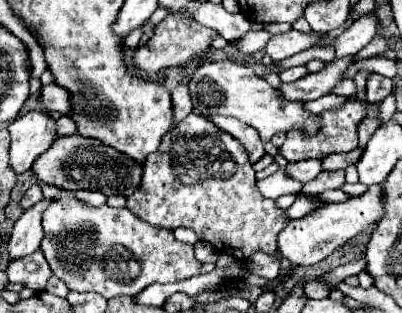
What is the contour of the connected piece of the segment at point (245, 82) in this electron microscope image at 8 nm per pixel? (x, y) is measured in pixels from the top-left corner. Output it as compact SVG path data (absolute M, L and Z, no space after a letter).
M234 61L202 63L190 77L188 87L190 87L194 113L234 117L258 129L262 141L270 141L276 133L288 133L294 129L302 133L318 133L322 129L320 117L306 111L302 101L288 101L286 97L282 97L282 93L278 93L278 89L270 87L266 79L254 75L250 67L244 67Z

